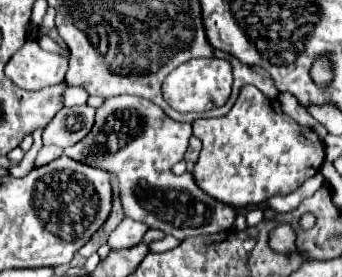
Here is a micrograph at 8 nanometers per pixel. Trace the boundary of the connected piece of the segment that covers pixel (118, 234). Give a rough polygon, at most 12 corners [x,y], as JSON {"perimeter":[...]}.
{"perimeter":[[125,218],[109,236],[111,250],[143,240],[147,226]]}

